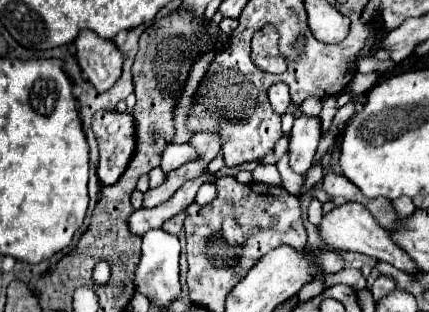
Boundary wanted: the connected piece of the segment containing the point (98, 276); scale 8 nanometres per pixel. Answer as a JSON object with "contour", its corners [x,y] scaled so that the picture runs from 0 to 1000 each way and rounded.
{"contour":[[[235,837],[235,843],[226,843],[221,849],[221,869],[217,869],[217,894],[226,901],[226,907],[235,907],[235,913],[245,913],[249,901],[254,901],[254,849],[245,843],[245,837]]]}

